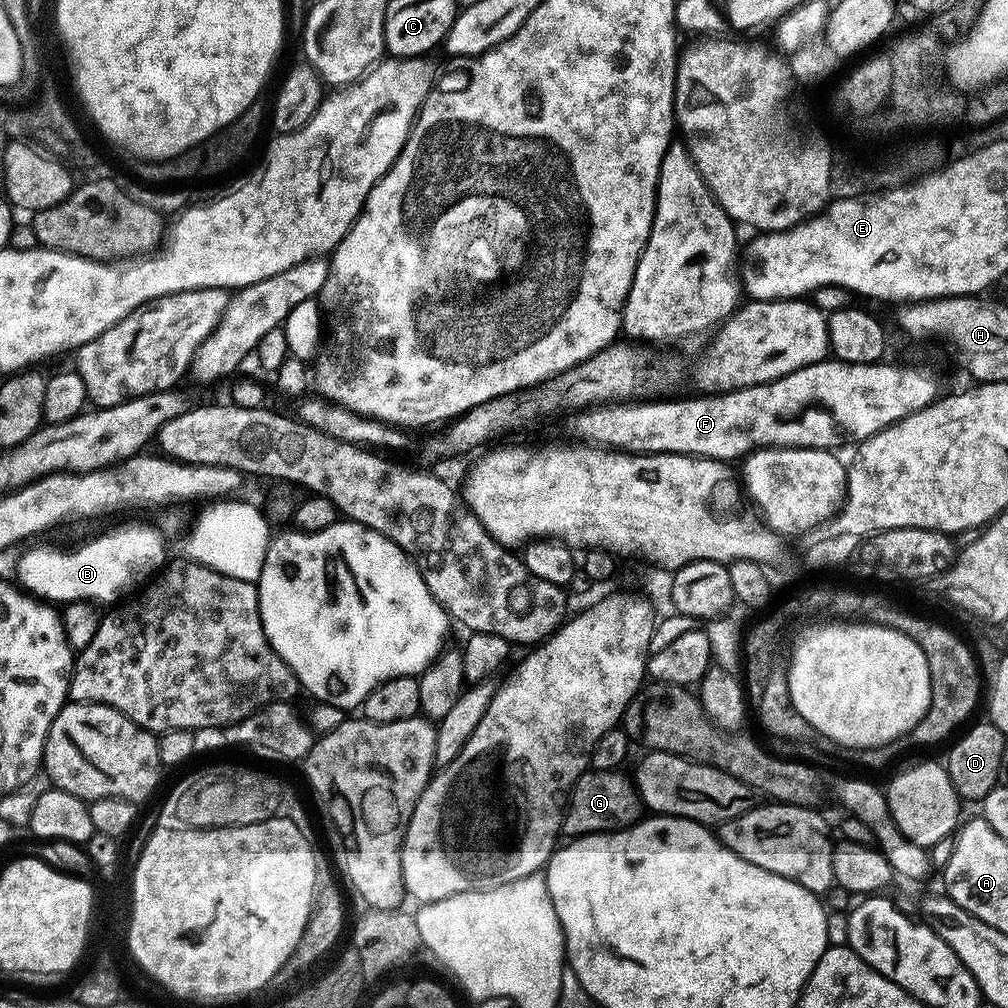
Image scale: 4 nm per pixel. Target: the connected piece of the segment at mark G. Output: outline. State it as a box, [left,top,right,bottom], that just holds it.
[562,770,642,838]

